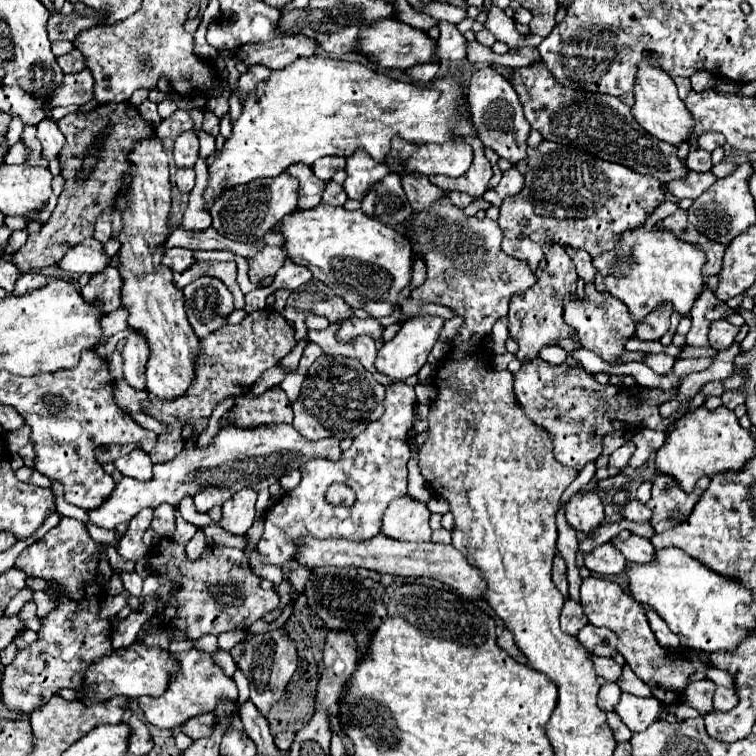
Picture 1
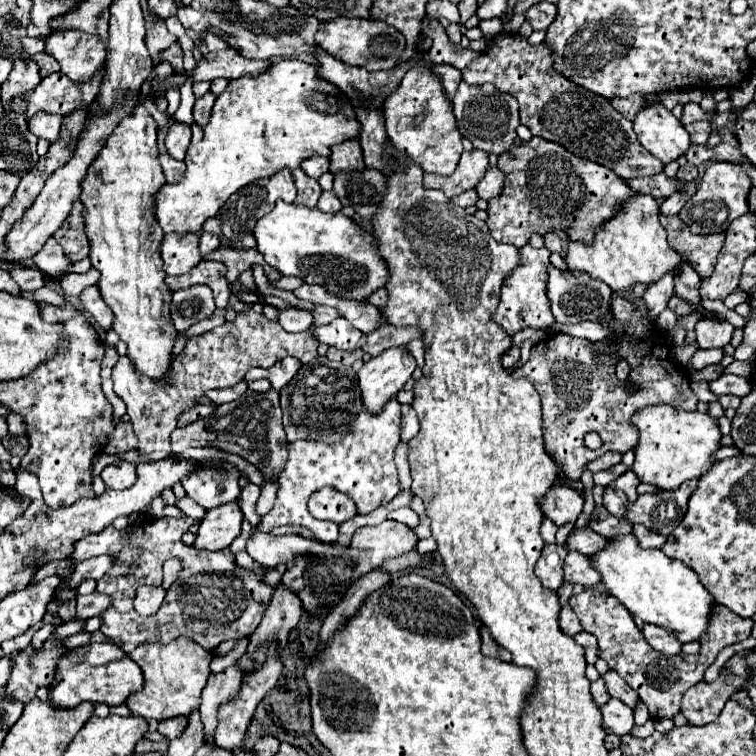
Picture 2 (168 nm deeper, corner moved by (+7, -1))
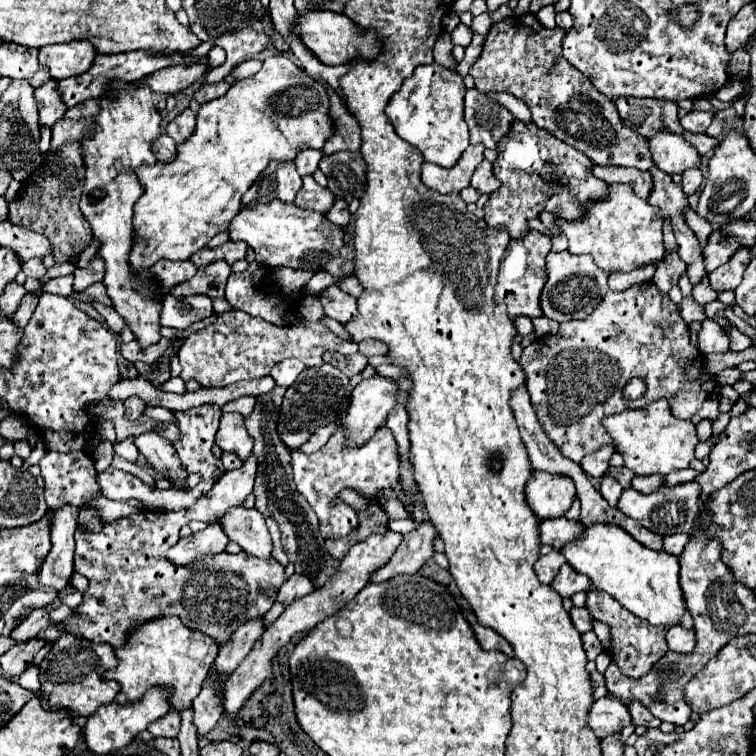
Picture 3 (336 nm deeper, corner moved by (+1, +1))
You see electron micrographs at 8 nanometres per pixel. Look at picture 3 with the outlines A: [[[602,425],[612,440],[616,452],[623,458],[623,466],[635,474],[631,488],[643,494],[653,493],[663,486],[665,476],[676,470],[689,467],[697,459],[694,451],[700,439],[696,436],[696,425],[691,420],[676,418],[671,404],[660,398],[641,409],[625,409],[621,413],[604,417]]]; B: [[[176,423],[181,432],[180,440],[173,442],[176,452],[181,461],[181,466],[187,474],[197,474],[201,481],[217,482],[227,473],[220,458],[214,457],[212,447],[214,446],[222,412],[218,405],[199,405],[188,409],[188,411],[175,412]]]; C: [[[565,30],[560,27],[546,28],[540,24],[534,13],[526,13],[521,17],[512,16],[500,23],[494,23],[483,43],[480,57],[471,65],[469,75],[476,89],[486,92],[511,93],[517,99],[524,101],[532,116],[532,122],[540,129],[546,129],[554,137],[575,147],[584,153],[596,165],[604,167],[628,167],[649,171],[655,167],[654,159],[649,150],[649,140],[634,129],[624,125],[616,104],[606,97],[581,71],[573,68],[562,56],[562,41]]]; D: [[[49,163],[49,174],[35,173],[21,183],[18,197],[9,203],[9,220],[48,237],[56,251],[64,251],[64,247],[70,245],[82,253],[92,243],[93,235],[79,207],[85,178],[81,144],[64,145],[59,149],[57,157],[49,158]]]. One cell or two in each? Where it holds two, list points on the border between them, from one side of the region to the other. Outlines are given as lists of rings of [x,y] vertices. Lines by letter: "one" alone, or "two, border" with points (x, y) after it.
A: two, border (635, 475), (656, 474), (664, 476)
B: one
C: one
D: one

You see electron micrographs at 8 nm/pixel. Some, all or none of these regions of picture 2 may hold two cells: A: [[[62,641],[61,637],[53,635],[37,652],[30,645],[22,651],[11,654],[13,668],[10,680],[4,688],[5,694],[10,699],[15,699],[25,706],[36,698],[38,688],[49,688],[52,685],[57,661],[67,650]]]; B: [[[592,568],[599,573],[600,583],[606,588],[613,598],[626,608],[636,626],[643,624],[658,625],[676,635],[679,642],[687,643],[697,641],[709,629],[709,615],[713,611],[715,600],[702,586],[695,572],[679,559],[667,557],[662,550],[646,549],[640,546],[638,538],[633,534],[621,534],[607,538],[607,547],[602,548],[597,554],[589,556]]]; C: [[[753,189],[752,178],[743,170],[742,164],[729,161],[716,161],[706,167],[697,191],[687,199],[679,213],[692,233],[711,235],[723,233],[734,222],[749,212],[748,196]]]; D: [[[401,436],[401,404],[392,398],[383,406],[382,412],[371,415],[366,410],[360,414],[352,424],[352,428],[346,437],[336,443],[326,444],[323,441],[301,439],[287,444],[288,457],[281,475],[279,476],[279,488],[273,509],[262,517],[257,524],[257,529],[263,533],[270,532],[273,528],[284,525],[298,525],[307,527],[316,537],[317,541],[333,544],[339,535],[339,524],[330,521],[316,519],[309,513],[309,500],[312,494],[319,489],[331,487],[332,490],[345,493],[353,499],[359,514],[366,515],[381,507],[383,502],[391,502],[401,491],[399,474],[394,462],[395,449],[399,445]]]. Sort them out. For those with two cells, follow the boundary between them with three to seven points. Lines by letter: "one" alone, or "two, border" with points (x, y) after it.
A: one
B: one
C: one
D: one

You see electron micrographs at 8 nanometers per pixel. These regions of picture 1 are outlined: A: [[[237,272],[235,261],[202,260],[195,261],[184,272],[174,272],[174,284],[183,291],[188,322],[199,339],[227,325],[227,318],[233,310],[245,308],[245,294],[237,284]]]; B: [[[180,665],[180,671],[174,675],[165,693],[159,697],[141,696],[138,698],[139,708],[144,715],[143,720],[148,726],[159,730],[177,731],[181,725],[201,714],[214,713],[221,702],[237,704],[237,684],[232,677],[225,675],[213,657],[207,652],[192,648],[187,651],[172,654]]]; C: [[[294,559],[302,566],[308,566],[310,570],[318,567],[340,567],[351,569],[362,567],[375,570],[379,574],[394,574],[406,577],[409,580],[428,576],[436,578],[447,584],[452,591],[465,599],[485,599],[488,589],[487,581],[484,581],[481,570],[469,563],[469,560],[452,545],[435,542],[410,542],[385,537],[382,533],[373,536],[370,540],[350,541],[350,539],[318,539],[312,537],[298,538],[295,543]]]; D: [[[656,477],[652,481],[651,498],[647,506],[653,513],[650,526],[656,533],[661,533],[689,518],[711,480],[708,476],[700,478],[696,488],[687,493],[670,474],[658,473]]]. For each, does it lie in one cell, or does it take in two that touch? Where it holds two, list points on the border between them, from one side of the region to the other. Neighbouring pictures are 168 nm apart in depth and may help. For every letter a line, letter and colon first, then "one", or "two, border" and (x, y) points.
A: two, border (182, 289), (194, 279), (203, 275), (212, 275), (228, 289), (236, 307)
B: one
C: one
D: one

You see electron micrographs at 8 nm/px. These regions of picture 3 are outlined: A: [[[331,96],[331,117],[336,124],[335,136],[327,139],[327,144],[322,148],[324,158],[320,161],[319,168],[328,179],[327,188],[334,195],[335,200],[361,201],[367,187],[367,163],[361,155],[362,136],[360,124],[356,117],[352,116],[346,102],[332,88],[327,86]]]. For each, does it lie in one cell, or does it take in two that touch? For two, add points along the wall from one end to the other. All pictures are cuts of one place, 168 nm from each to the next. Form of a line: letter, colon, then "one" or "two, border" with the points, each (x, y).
A: two, border (360, 152), (345, 150), (324, 156)

